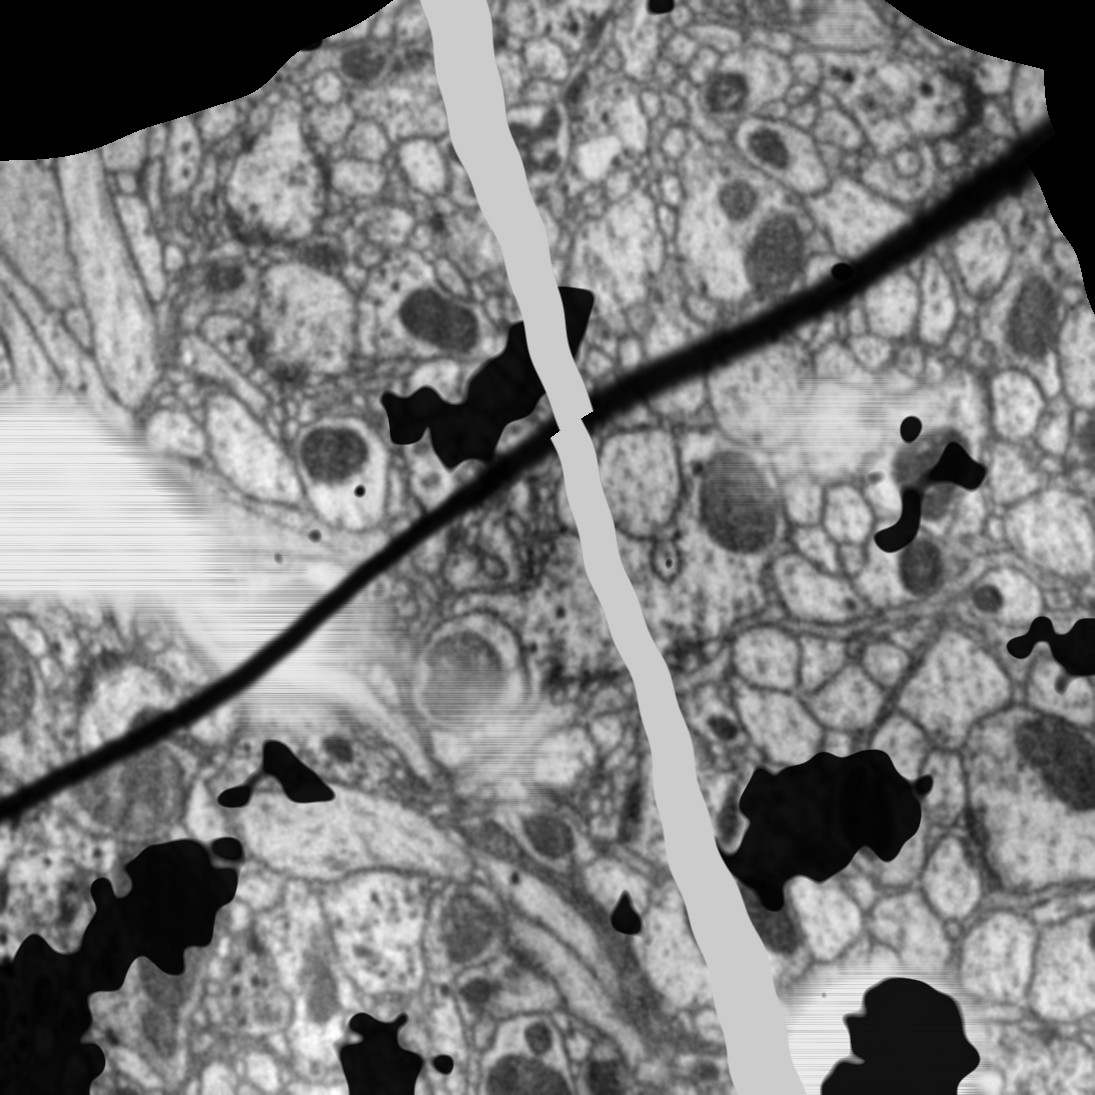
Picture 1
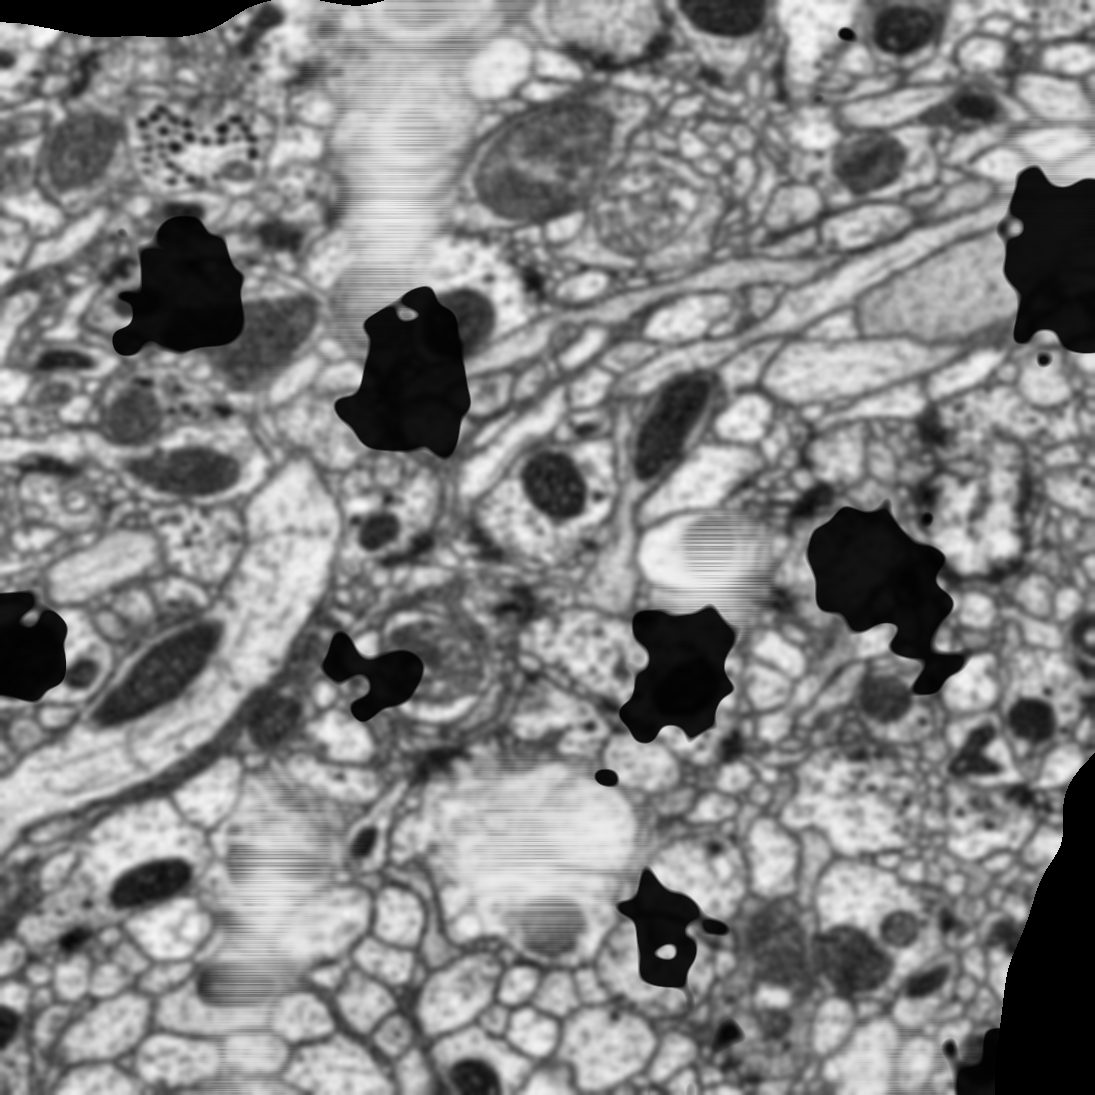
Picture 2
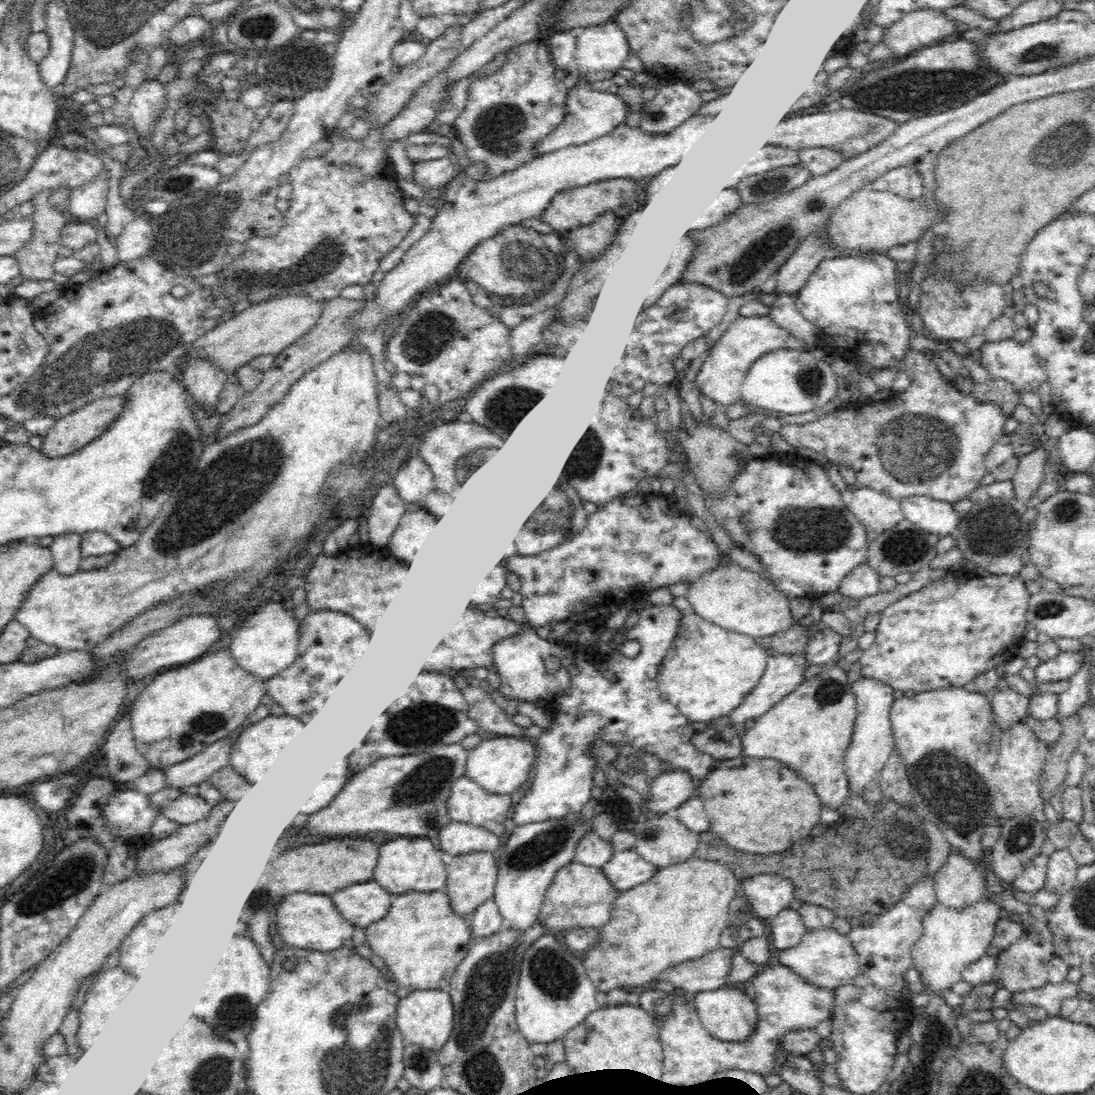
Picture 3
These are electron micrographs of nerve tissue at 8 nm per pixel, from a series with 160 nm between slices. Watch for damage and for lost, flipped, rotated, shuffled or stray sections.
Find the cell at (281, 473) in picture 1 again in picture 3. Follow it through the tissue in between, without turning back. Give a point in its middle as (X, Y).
(749, 338)

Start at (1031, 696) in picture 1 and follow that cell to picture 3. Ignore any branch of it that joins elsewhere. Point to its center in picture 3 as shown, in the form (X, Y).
(427, 1018)

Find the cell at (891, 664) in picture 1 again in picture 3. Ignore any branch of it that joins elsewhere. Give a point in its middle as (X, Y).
(487, 921)

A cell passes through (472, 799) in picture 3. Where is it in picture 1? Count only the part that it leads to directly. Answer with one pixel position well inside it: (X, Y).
(822, 657)

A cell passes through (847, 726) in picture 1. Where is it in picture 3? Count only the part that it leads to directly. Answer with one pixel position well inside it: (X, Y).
(471, 880)

